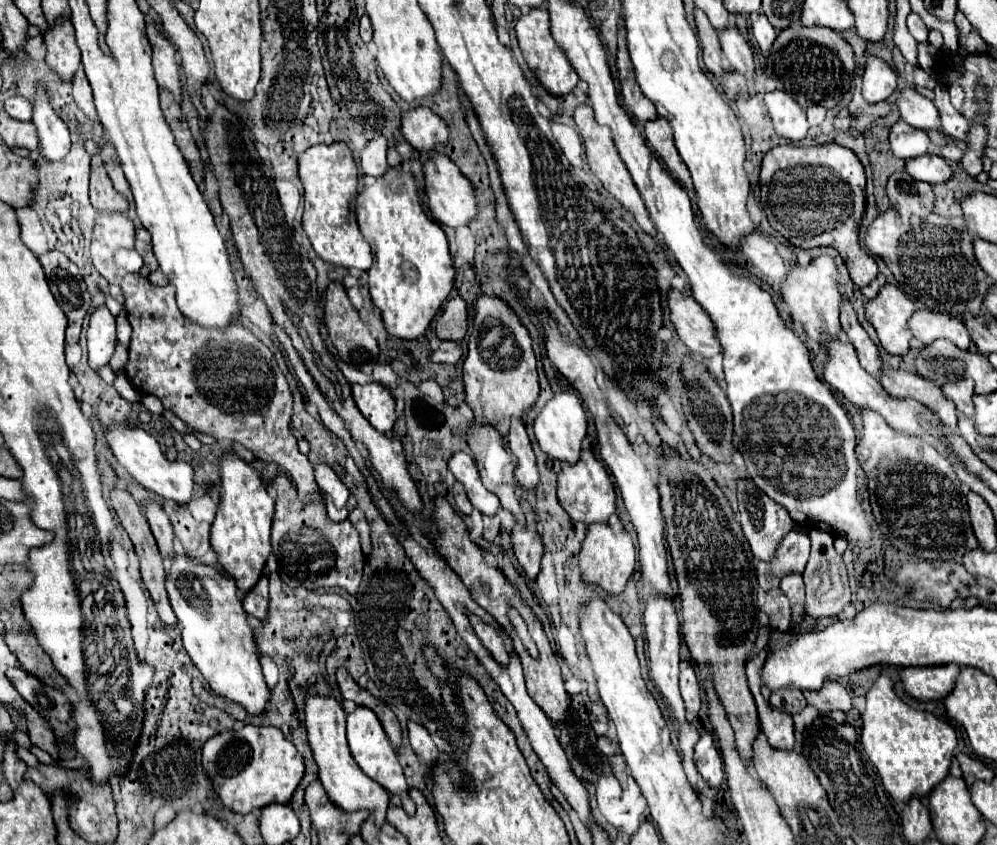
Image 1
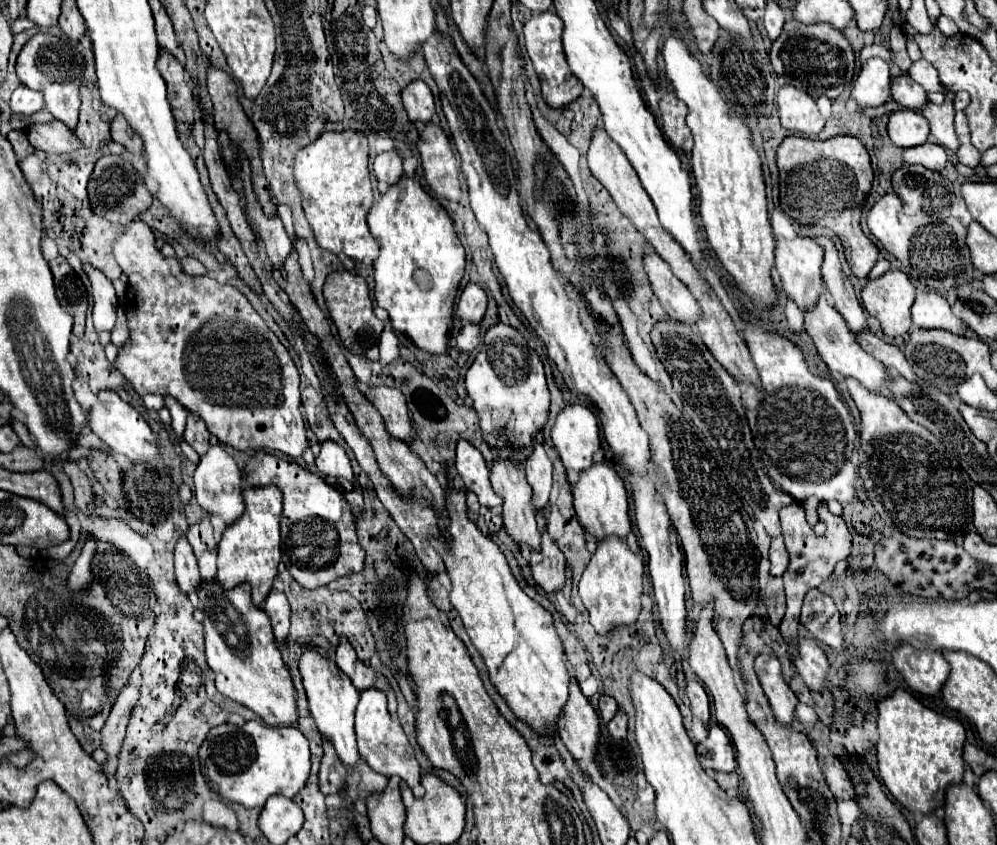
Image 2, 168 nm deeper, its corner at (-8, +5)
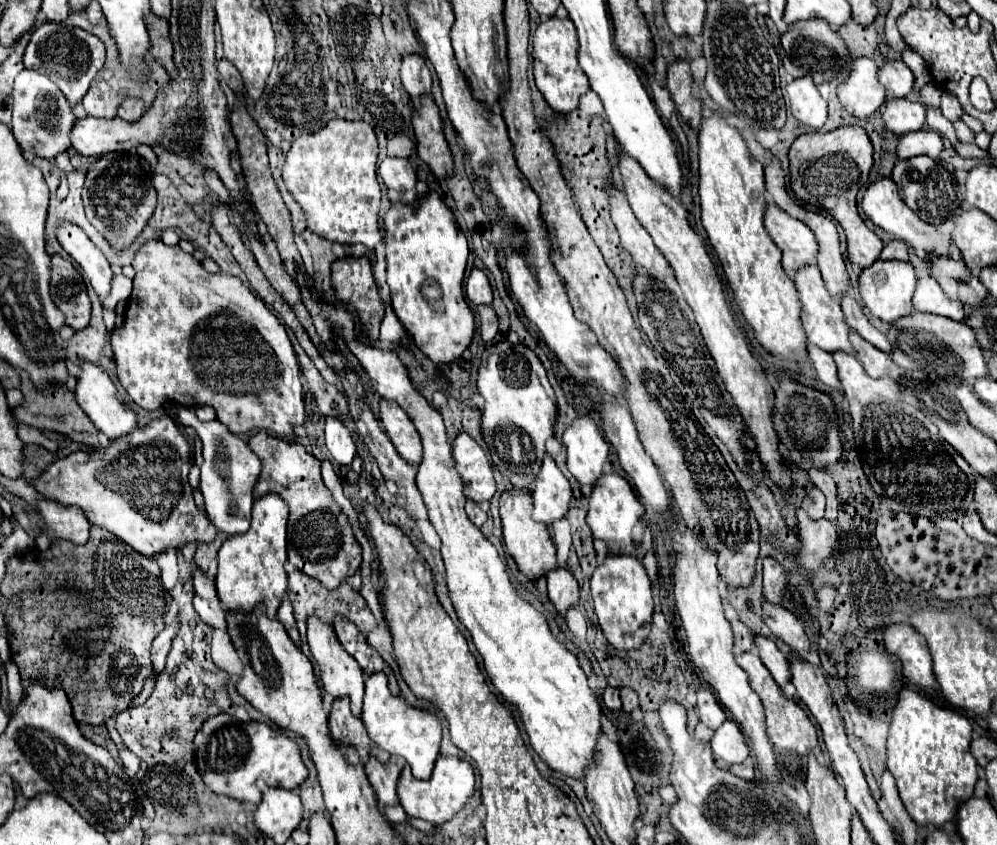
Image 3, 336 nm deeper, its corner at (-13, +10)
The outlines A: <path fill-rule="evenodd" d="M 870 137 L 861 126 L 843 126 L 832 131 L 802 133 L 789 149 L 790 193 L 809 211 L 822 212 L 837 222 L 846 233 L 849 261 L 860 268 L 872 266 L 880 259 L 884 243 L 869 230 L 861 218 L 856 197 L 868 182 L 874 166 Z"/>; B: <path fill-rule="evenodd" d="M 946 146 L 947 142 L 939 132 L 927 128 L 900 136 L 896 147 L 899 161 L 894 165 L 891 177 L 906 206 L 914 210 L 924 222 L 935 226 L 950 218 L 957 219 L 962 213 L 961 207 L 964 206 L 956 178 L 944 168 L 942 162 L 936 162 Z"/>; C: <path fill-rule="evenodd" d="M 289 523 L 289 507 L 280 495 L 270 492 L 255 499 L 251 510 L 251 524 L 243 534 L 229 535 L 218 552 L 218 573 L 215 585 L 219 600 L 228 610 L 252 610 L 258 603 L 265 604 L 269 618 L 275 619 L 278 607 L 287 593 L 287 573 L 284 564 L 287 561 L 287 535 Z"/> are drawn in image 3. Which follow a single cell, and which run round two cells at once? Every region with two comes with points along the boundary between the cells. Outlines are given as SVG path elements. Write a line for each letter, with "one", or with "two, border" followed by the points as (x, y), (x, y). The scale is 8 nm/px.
A: one
B: two, border (935, 160), (925, 154), (919, 154), (899, 161)
C: one

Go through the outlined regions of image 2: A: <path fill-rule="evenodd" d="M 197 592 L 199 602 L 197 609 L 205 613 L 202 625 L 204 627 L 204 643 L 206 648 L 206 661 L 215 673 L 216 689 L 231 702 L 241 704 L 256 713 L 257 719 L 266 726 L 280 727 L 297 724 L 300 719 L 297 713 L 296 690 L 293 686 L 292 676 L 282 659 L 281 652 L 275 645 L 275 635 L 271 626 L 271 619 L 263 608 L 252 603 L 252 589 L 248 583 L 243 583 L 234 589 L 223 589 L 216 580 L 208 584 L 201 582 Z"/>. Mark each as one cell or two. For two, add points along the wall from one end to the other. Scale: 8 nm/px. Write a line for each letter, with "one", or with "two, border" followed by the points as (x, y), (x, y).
A: one

